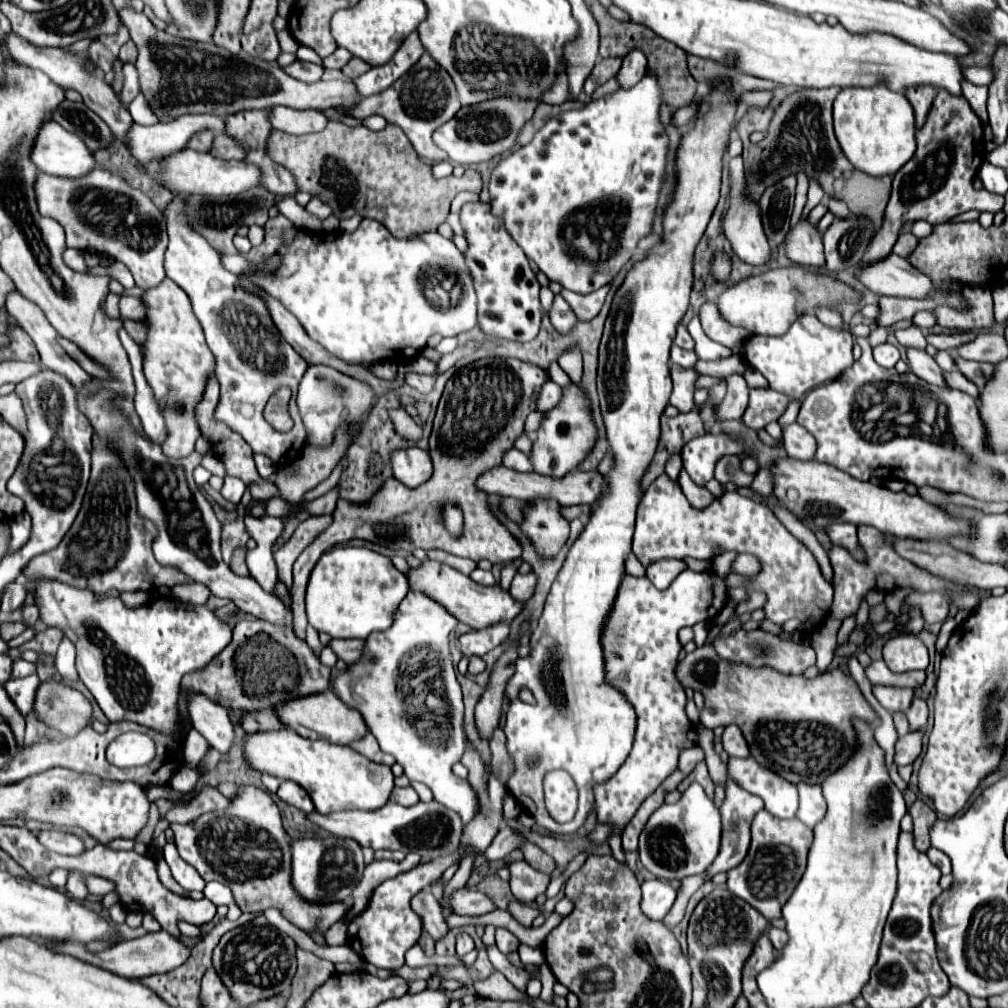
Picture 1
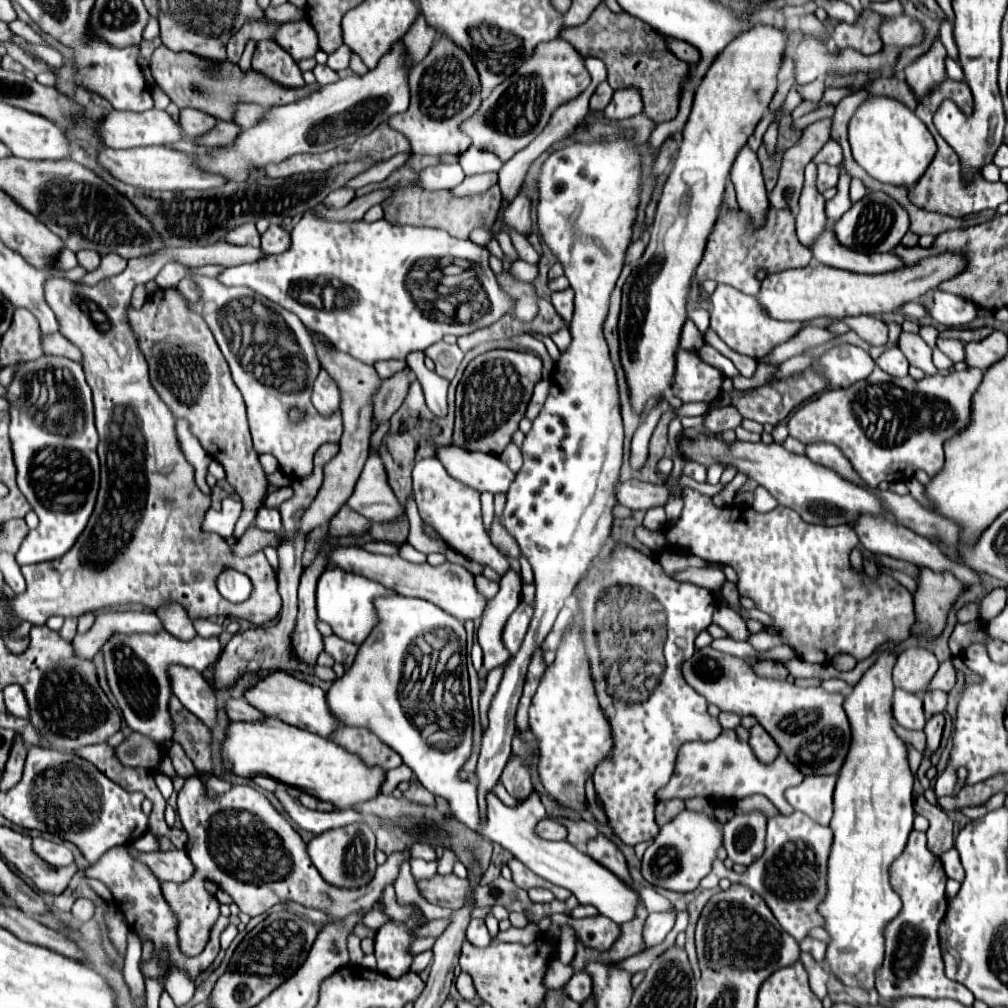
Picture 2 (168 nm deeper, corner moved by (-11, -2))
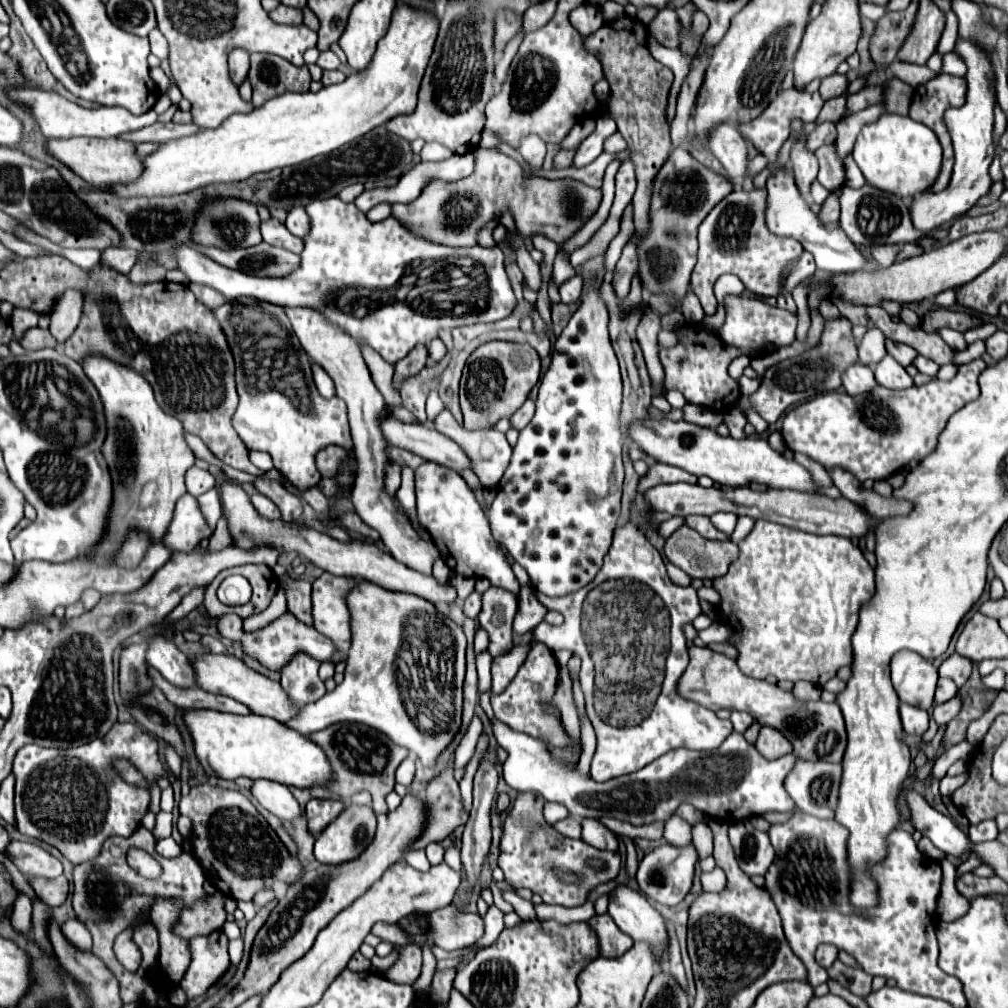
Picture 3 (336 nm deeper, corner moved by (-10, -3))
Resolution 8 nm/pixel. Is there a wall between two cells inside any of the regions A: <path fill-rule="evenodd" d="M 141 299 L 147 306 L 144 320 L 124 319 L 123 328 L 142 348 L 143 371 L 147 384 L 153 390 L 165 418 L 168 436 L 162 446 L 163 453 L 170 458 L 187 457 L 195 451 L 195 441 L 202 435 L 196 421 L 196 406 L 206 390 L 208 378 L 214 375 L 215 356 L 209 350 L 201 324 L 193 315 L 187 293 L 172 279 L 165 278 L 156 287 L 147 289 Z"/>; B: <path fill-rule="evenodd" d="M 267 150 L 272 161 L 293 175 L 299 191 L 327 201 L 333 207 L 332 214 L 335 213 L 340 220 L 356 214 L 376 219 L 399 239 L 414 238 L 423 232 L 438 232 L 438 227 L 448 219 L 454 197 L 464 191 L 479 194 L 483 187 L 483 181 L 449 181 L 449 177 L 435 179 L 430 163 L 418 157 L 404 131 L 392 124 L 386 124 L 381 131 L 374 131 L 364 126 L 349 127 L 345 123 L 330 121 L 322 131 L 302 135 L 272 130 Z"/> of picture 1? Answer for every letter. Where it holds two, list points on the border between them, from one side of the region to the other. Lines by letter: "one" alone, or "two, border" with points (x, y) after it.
A: two, border (144, 319), (146, 326), (145, 339), (141, 347)
B: one

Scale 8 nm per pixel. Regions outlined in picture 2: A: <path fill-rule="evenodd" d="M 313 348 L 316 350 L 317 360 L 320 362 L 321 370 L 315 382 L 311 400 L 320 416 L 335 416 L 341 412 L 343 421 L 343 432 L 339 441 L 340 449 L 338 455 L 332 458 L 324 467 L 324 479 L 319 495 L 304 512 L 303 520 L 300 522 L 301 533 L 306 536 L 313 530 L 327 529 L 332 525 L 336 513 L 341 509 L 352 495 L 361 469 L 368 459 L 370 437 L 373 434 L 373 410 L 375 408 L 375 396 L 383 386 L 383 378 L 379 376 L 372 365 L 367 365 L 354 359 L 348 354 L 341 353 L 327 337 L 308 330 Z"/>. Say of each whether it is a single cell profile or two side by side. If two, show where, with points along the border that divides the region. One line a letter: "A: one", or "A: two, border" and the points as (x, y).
A: two, border (321, 369), (323, 368), (338, 385), (342, 395), (341, 411)

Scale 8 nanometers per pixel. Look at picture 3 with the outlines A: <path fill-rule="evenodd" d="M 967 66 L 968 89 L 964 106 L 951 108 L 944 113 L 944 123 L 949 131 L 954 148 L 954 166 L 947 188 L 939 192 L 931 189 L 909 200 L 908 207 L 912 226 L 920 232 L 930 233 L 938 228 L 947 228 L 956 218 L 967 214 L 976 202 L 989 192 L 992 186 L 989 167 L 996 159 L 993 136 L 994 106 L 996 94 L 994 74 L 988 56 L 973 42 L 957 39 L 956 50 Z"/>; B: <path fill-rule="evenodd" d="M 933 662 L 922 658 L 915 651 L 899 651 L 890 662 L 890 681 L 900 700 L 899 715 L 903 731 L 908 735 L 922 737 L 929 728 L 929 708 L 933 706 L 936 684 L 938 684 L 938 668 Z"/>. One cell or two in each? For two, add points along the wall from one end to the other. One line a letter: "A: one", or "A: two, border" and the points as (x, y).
A: one
B: two, border (900, 703), (906, 702), (928, 711)

